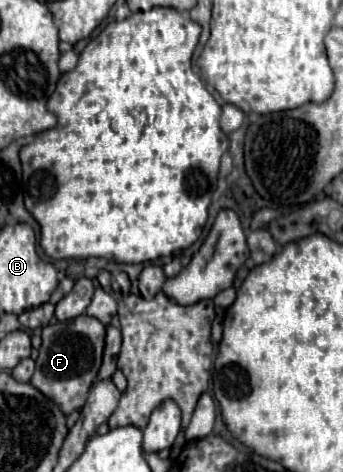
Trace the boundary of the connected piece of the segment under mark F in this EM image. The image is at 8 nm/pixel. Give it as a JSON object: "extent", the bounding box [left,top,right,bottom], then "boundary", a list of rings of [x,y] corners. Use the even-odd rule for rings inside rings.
{"extent":[32,315,106,415],"boundary":[[[78,315],[66,323],[48,323],[42,329],[42,345],[38,349],[36,371],[32,375],[32,385],[60,407],[64,415],[80,411],[88,399],[90,387],[96,381],[98,369],[102,365],[106,327],[90,315]]]}

